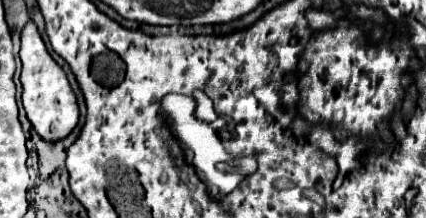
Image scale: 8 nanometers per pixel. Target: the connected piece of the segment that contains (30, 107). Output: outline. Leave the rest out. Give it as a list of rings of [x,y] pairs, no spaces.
[[[32,21],[22,31],[20,59],[22,59],[22,87],[24,87],[22,105],[24,105],[26,117],[32,123],[34,131],[46,143],[56,143],[56,141],[68,137],[80,119],[78,103],[76,103],[74,91],[72,91],[62,67],[46,51],[46,45]]]

